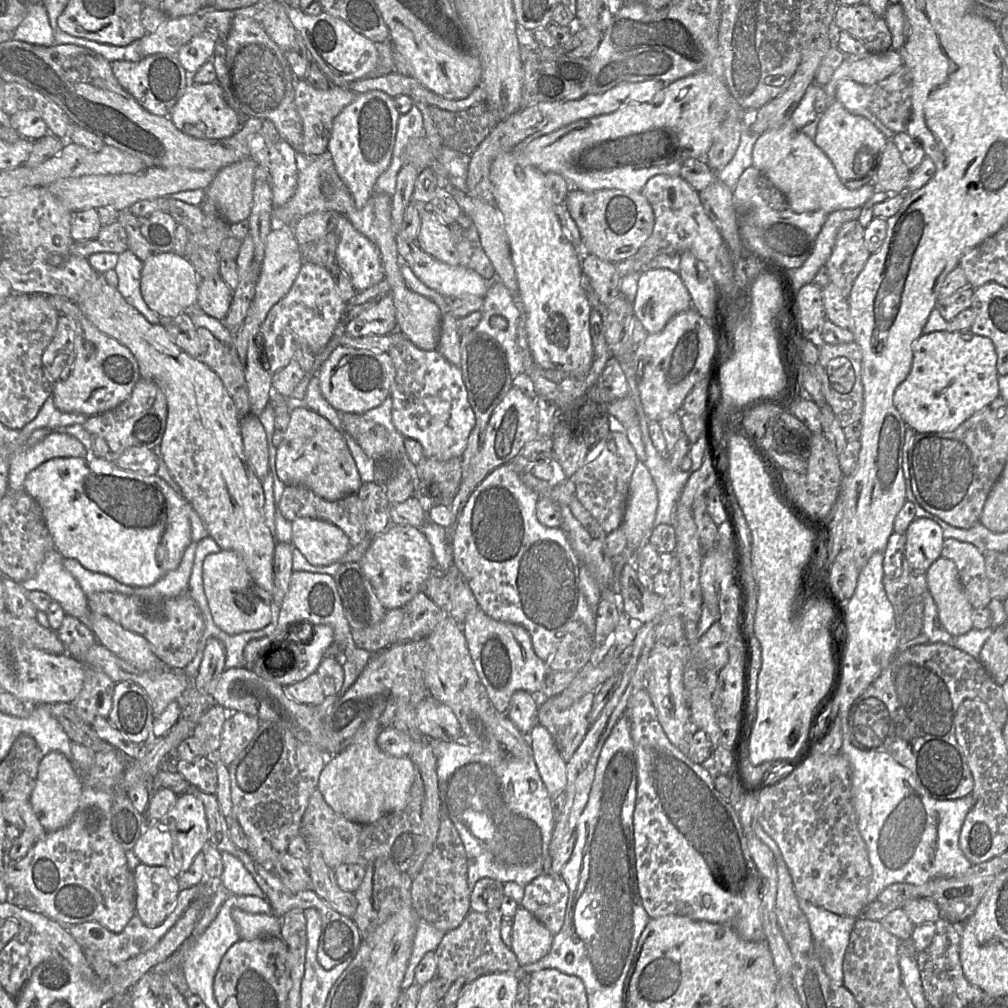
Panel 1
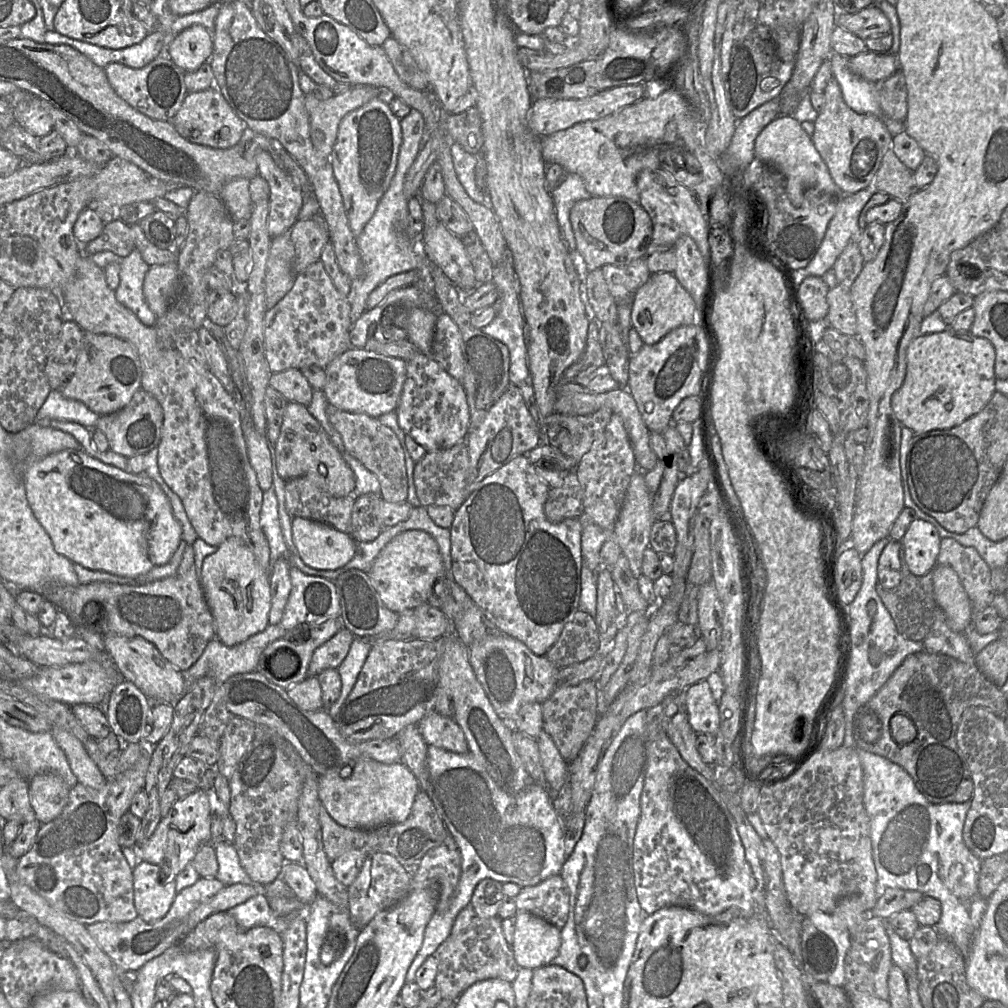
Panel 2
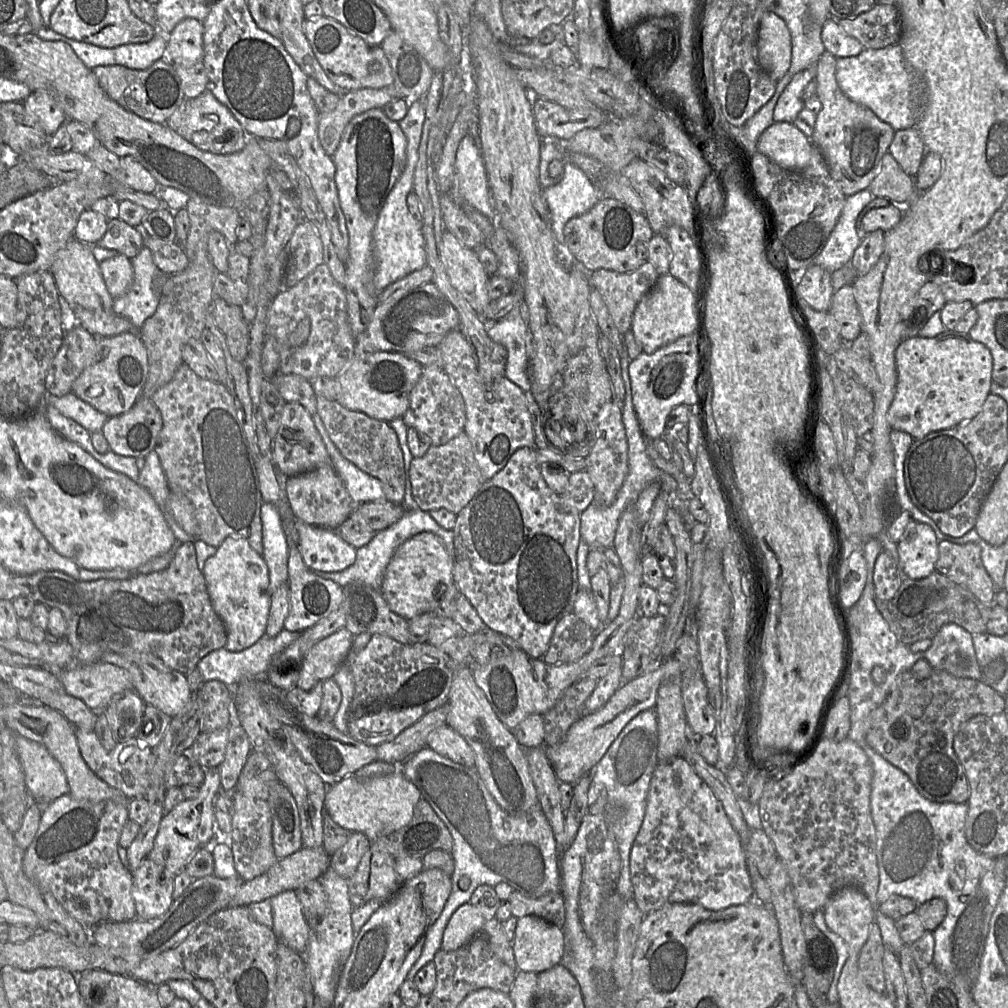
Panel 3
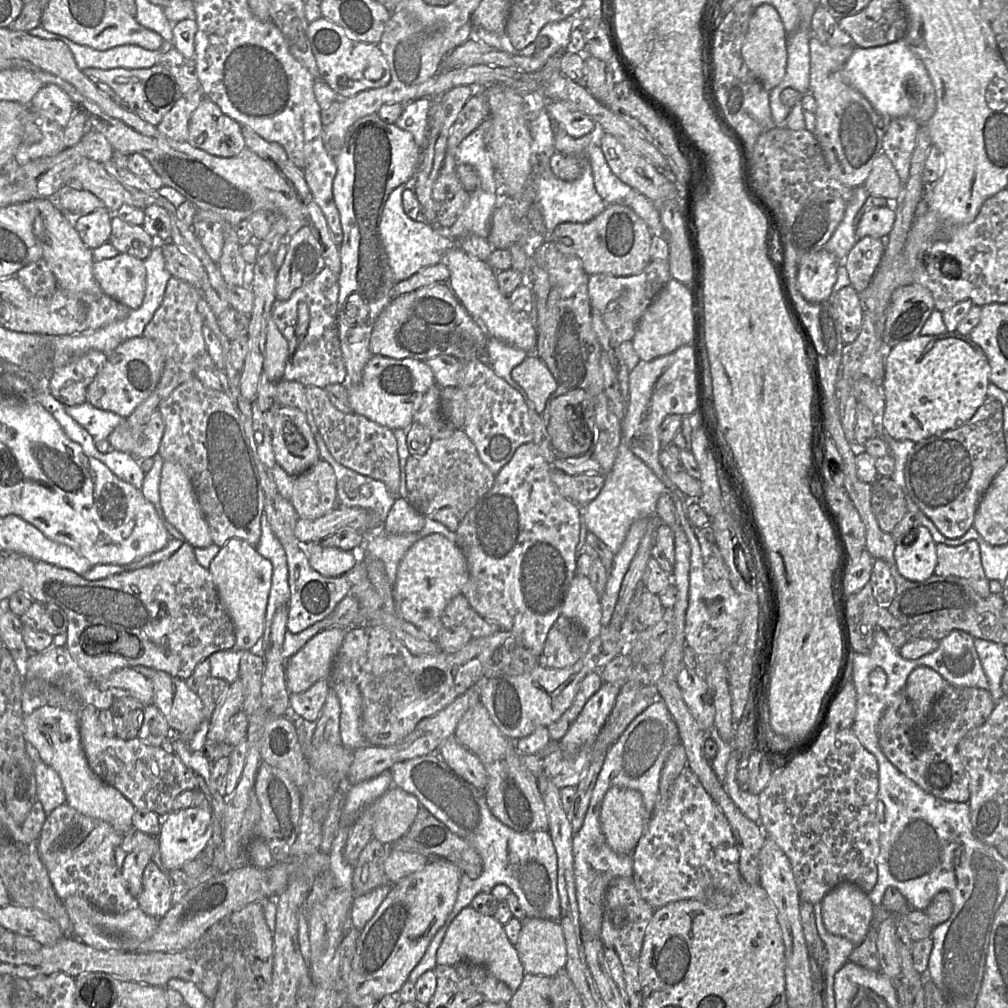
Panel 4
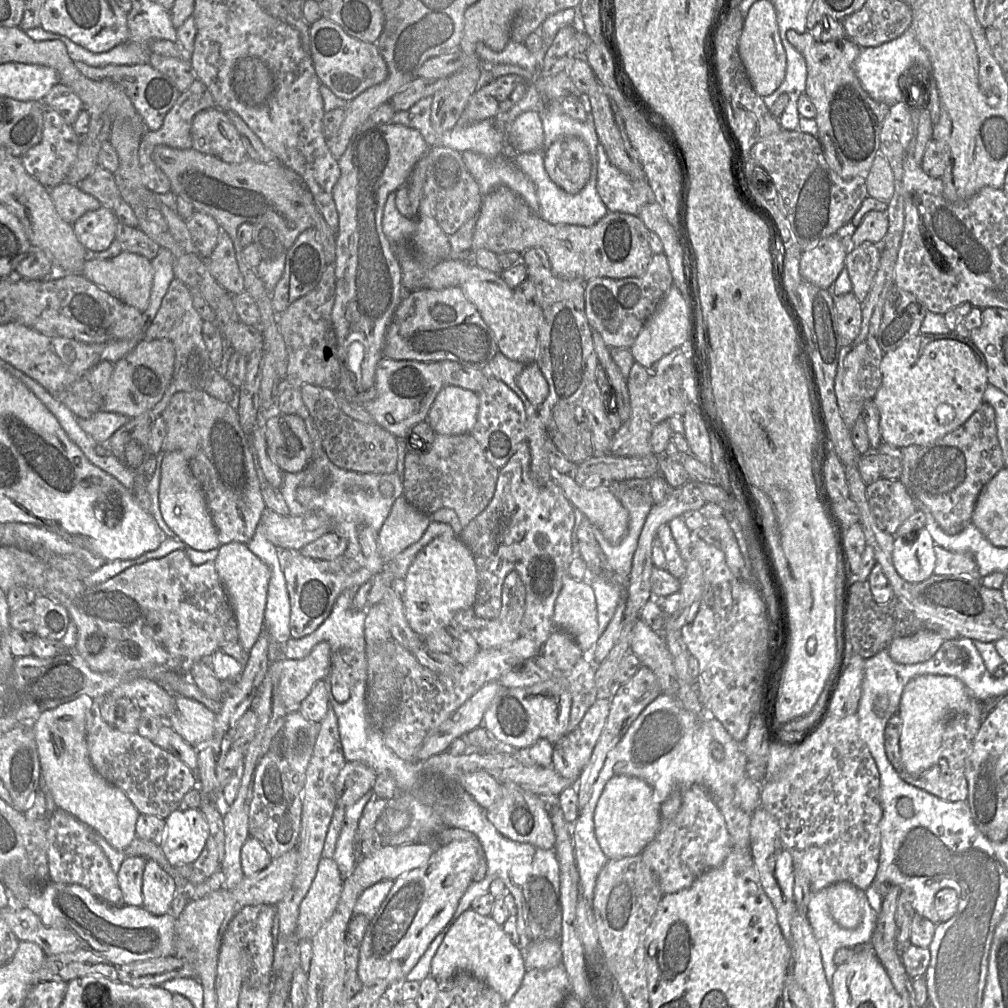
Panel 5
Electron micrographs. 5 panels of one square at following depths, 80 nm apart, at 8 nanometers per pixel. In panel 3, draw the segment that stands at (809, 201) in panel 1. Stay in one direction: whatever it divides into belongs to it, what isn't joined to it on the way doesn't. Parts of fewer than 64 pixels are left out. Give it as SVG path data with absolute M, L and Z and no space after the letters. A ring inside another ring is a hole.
M774 122L758 138L757 151L786 170L802 170L810 161L813 143L793 123Z

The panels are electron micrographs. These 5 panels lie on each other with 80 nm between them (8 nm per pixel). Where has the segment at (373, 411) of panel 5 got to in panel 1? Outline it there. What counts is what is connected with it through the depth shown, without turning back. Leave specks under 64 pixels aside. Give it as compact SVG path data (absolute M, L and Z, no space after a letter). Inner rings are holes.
M339 346L322 364L318 376L322 396L333 408L339 413L363 414L390 397L395 368L388 353Z

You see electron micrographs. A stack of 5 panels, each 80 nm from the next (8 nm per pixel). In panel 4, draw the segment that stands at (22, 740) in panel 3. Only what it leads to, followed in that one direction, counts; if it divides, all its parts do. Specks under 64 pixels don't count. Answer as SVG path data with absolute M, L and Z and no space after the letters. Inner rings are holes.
M26 742L26 752L34 756L34 768L37 787L37 800L41 802L46 815L66 802L66 794L59 774L45 764L35 747Z

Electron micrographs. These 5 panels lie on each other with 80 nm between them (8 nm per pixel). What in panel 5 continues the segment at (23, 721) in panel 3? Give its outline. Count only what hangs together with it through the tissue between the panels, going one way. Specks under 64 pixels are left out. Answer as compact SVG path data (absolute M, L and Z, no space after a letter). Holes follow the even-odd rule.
M82 695L56 708L44 711L32 724L41 765L42 785L52 796L58 809L63 809L102 836L115 849L124 851L136 836L139 812L128 796L105 780L92 766L86 740L86 708L89 700Z

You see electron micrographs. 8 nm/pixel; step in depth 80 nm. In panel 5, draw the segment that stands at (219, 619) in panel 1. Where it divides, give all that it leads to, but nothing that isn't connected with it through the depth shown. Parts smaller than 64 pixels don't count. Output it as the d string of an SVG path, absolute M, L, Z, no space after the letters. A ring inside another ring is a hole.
M239 542L220 545L214 564L237 620L238 643L244 650L249 651L264 629L270 570L264 562L248 549L246 544Z

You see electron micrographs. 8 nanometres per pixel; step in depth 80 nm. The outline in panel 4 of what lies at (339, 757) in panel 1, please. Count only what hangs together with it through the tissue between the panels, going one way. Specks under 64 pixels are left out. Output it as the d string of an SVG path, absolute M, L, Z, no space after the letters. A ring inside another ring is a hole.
M392 786L369 806L374 816L373 838L389 845L408 831L420 804L415 795Z

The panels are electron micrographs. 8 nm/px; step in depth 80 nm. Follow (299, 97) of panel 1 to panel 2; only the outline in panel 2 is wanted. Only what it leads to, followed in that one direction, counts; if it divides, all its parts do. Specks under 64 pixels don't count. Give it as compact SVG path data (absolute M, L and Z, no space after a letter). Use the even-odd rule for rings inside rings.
M373 86L352 87L327 100L318 100L313 93L305 94L305 107L310 120L310 138L317 152L330 156L342 118L379 96L380 89Z

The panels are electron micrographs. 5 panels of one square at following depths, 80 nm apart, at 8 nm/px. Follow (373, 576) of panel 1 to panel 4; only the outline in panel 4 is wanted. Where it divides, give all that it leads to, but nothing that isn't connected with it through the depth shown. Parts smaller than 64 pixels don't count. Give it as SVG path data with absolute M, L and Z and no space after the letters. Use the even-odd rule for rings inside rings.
M432 533L415 542L401 559L393 585L398 615L418 628L428 619L440 619L449 601L459 593L469 578L466 558L456 542Z

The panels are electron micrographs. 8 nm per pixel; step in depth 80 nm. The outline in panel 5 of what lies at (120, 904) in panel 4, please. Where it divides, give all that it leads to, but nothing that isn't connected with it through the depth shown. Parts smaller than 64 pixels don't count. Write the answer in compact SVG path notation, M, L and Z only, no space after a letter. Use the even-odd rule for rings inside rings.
M56 809L49 815L46 837L50 880L55 883L79 884L102 901L123 906L123 894L117 873L111 868L102 848L91 838L91 832L94 831L63 809Z

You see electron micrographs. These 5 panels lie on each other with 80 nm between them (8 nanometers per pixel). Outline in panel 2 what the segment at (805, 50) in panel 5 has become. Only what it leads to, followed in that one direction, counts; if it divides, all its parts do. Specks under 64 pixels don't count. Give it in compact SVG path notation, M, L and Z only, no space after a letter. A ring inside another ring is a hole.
M834 77L829 80L823 94L824 108L814 122L812 135L815 148L843 194L855 194L872 188L882 159L891 148L893 136L879 118L852 110L845 103L840 86Z

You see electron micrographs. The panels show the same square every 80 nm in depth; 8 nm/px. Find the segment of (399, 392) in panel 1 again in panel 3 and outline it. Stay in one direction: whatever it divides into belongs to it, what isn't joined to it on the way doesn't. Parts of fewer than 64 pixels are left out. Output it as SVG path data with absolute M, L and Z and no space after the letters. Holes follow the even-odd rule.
M433 365L423 367L421 377L411 391L409 407L402 419L407 427L415 428L418 432L427 435L432 445L444 445L464 432L465 402L459 390L441 367Z

